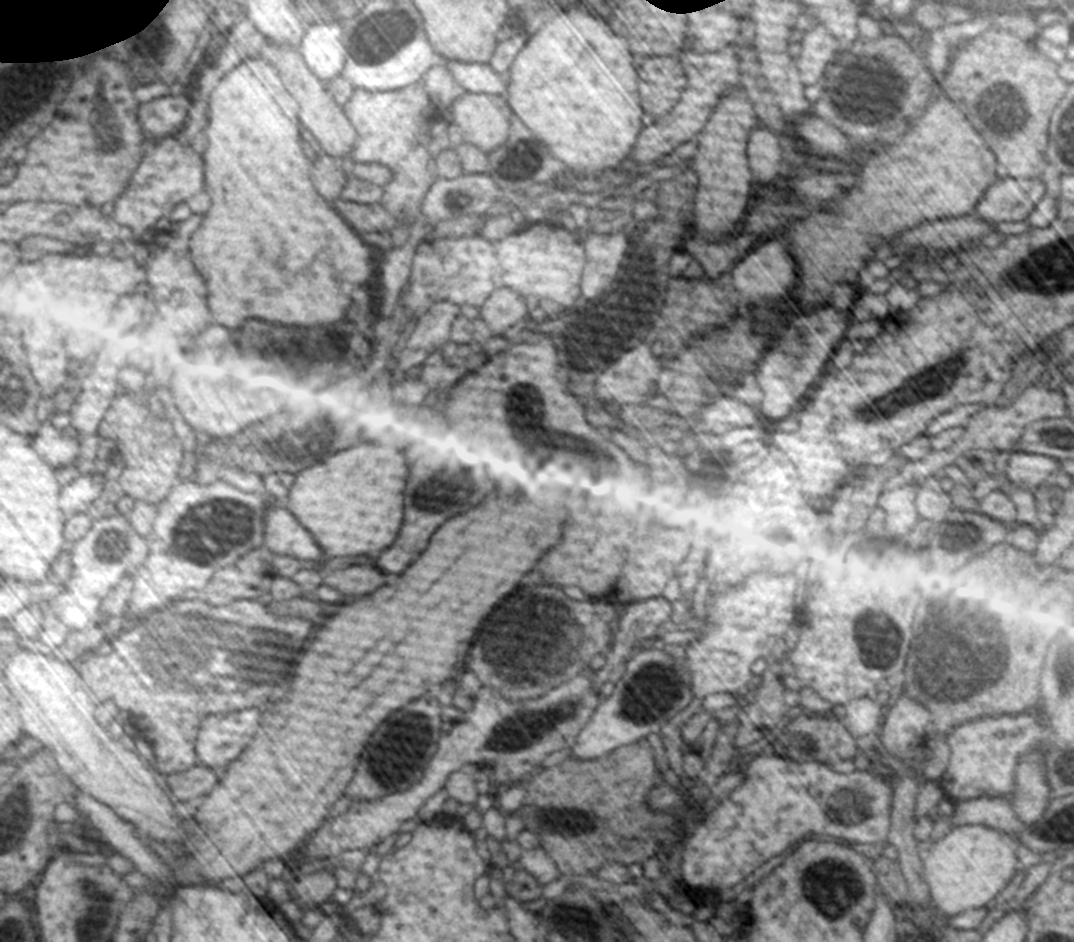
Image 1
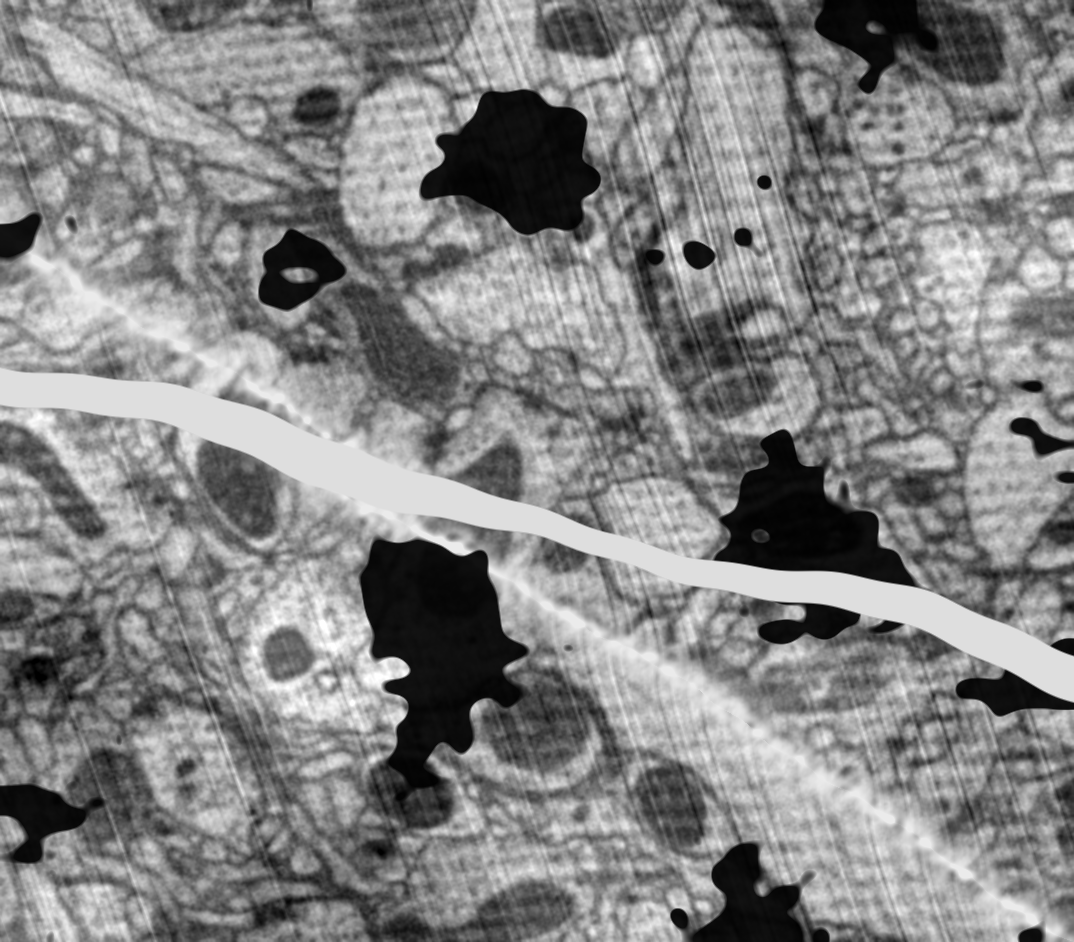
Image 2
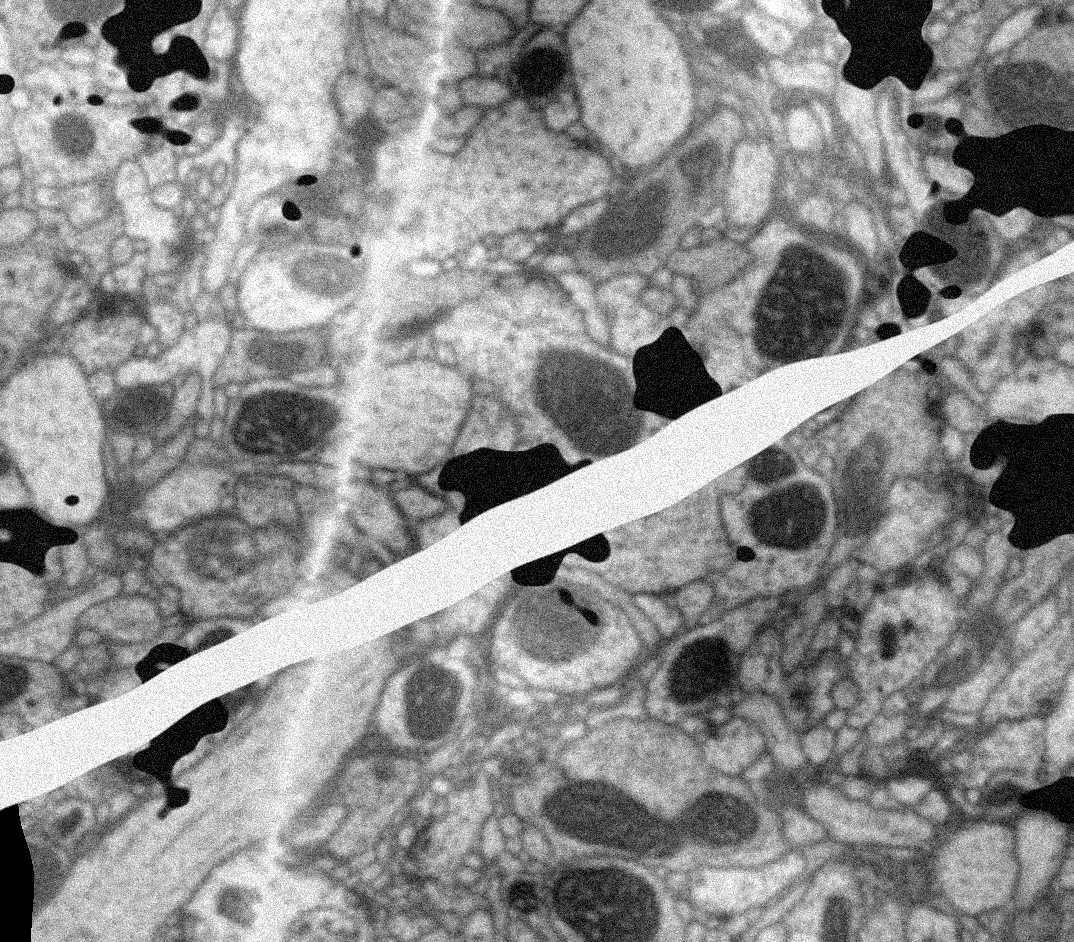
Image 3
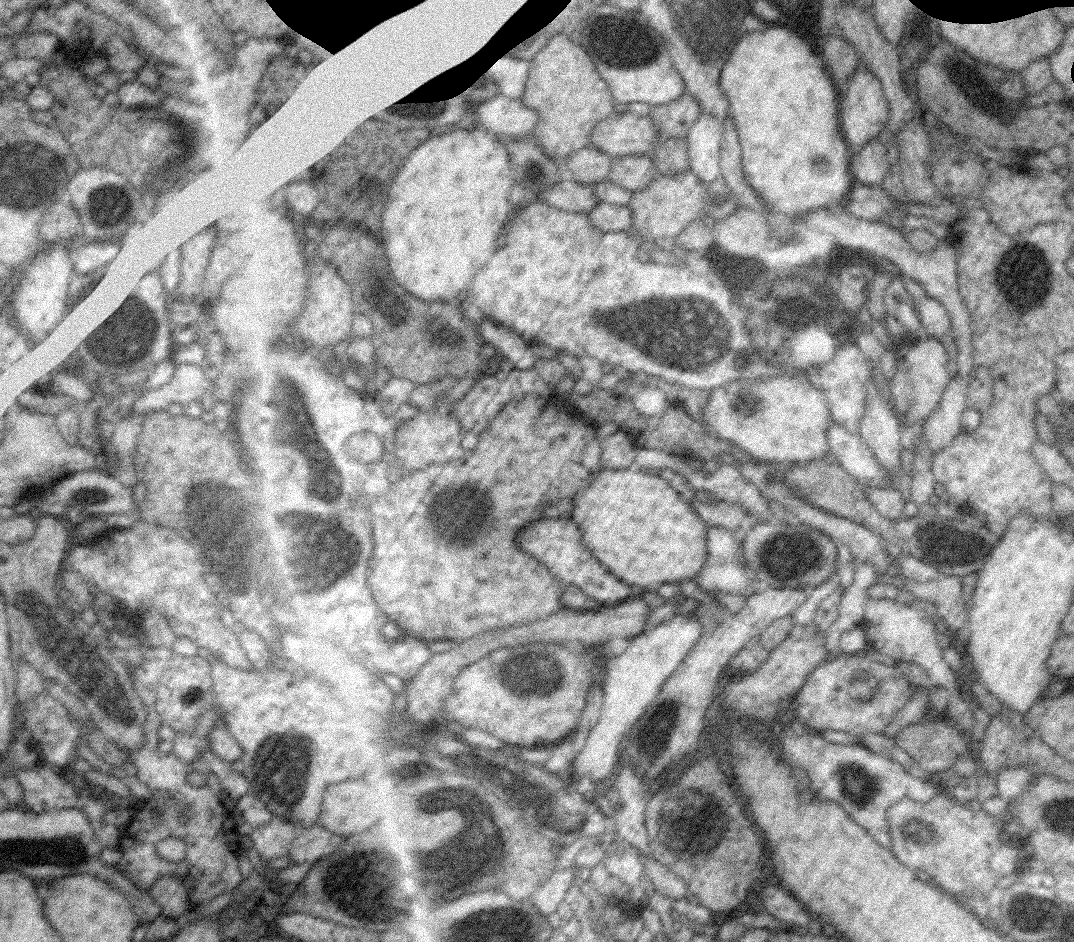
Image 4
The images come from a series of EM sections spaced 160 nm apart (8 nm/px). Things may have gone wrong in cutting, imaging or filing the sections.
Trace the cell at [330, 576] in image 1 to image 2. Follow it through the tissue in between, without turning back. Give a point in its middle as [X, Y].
[657, 633]

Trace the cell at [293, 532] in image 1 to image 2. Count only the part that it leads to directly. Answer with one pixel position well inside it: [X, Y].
[690, 626]

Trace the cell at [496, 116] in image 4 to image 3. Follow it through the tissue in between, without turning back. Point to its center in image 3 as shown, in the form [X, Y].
[555, 8]

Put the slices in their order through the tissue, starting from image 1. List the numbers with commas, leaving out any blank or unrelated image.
1, 2, 3, 4

